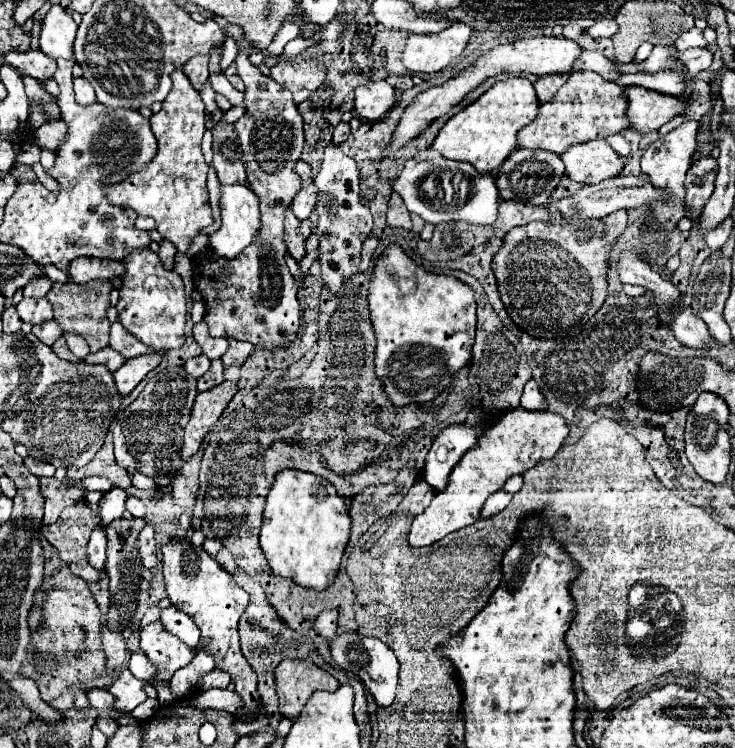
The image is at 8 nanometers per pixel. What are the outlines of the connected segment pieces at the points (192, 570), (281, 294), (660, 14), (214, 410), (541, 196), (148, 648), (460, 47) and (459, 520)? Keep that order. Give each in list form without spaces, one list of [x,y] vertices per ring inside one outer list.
[[[170,541],[162,547],[162,573],[166,581],[168,599],[176,609],[190,615],[194,623],[200,629],[200,641],[206,641],[204,645],[198,645],[198,649],[212,653],[214,663],[218,669],[230,673],[232,683],[236,687],[236,693],[242,697],[244,705],[238,709],[240,721],[254,721],[256,711],[260,709],[260,695],[258,695],[258,677],[256,671],[250,667],[246,657],[240,649],[238,639],[238,621],[246,607],[250,605],[250,595],[240,589],[230,573],[226,573],[214,559],[208,555],[202,547],[194,547],[190,541]]]
[[[240,51],[238,57],[234,59],[234,63],[238,67],[240,79],[246,85],[246,91],[244,91],[246,113],[234,123],[234,129],[240,139],[240,147],[244,151],[244,165],[246,165],[250,189],[260,199],[262,229],[260,229],[260,235],[256,235],[256,243],[248,245],[246,251],[242,255],[238,255],[236,259],[228,261],[228,259],[214,257],[212,263],[194,267],[194,281],[206,301],[204,319],[208,321],[212,337],[234,337],[240,341],[250,341],[254,347],[276,349],[276,347],[286,347],[290,341],[294,341],[296,331],[298,331],[298,321],[300,321],[300,309],[298,309],[298,299],[296,299],[296,281],[284,263],[286,245],[284,245],[282,233],[284,233],[284,209],[292,203],[296,191],[300,189],[300,181],[296,179],[296,173],[294,173],[294,163],[300,159],[300,153],[304,147],[302,117],[298,113],[298,107],[296,107],[290,91],[284,89],[282,85],[278,85],[276,81],[272,81],[270,77],[262,75],[258,71],[258,67],[248,59],[246,51]]]
[[[626,1],[620,11],[616,13],[614,21],[618,23],[618,33],[612,35],[614,41],[614,51],[616,51],[616,59],[618,63],[630,63],[634,59],[636,49],[648,41],[652,45],[672,45],[680,33],[684,33],[686,29],[694,27],[694,17],[686,15],[676,3],[670,1]]]
[[[224,381],[218,387],[212,387],[204,393],[198,393],[194,407],[192,407],[192,413],[190,413],[190,421],[184,429],[184,443],[180,449],[180,455],[184,461],[188,461],[192,455],[196,455],[204,435],[218,421],[218,417],[226,409],[228,401],[236,395],[236,391],[238,391],[238,387],[234,383]]]
[[[516,149],[502,163],[502,167],[498,169],[498,175],[504,175],[504,179],[508,181],[504,187],[500,187],[502,201],[518,201],[526,205],[546,205],[550,201],[552,191],[560,183],[560,177],[564,175],[564,163],[560,163],[560,157],[556,153],[548,153],[542,149],[540,151]]]
[[[160,621],[150,623],[140,631],[140,649],[158,669],[156,681],[168,681],[168,675],[174,675],[180,667],[188,665],[196,653],[178,637],[166,633]]]
[[[454,23],[440,33],[410,35],[402,55],[402,63],[408,71],[438,73],[462,55],[472,35],[474,29],[464,23]]]
[[[522,407],[506,411],[498,419],[498,423],[494,423],[478,439],[476,447],[460,459],[460,463],[450,473],[446,489],[436,493],[426,511],[414,519],[408,535],[410,545],[426,547],[460,527],[472,525],[480,517],[484,501],[496,491],[500,491],[508,477],[524,473],[526,469],[534,467],[540,459],[552,459],[566,437],[568,425],[556,413],[524,411]]]

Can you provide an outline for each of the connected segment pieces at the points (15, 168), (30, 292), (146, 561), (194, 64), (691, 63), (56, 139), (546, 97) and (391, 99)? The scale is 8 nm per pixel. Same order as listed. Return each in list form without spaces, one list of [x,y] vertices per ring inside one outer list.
[[[15,163],[10,169],[10,175],[16,179],[16,181],[26,181],[26,177],[30,181],[34,181],[34,171],[29,165],[24,163]]]
[[[35,277],[23,289],[23,297],[42,298],[47,295],[53,282],[48,277]]]
[[[146,525],[138,539],[136,539],[136,545],[138,545],[138,551],[140,551],[140,559],[142,559],[142,565],[152,569],[156,567],[156,541],[154,541],[154,529],[150,525]]]
[[[206,53],[206,55],[194,55],[184,67],[182,67],[182,71],[186,73],[186,77],[190,79],[190,83],[196,87],[196,89],[200,89],[204,83],[206,83],[206,79],[208,79],[208,59],[210,59],[210,53]]]
[[[692,49],[692,51],[678,53],[678,57],[682,61],[686,61],[690,75],[696,75],[696,73],[708,69],[712,63],[712,51],[710,49]]]
[[[56,121],[56,123],[44,123],[42,127],[36,129],[36,143],[48,151],[58,153],[60,145],[64,143],[66,135],[68,135],[68,125],[64,121]]]
[[[546,75],[546,77],[540,77],[536,83],[534,83],[534,89],[536,89],[536,97],[542,103],[548,103],[556,91],[562,87],[562,83],[566,83],[568,75]]]
[[[376,81],[356,89],[354,111],[360,115],[360,119],[378,121],[394,107],[394,103],[396,103],[394,87],[388,85],[386,81]]]

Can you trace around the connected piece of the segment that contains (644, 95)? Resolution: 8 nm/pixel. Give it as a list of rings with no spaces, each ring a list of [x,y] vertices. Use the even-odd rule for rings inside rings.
[[[638,85],[624,87],[624,95],[628,97],[626,121],[630,129],[638,133],[658,131],[664,123],[668,123],[674,115],[680,115],[686,107],[678,97],[656,93]]]

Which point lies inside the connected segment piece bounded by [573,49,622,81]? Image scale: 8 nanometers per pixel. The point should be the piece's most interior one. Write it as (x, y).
(595, 61)

